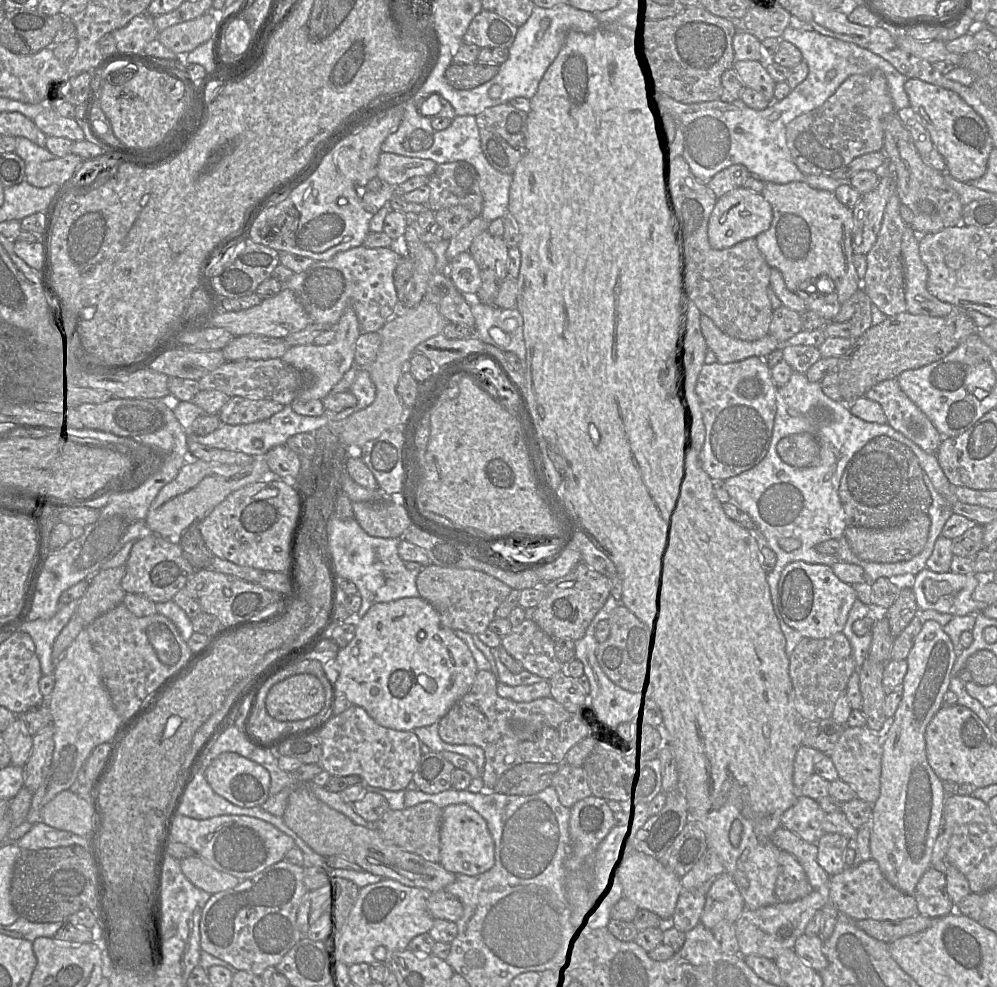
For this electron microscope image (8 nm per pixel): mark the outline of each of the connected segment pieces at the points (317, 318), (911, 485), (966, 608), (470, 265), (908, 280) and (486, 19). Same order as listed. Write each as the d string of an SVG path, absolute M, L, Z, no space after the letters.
M361 245L359 247L355 247L343 252L339 252L336 255L334 255L330 260L314 261L313 264L307 270L297 274L294 273L286 283L282 283L282 284L284 287L287 287L295 294L299 302L304 307L306 313L308 314L311 323L323 323L323 324L329 324L331 326L335 326L340 320L346 307L352 307L356 312L361 332L363 333L379 332L379 330L384 326L384 324L392 317L394 317L400 309L400 301L397 297L397 292L394 284L394 271L400 261L400 258L402 257L398 254L397 248L391 248L391 247L367 248L364 245Z
M878 436L870 440L848 463L839 486L839 497L847 527L889 529L927 515L931 494L923 481L917 456L902 443Z
M927 567L910 581L918 612L935 610L953 616L977 614L978 607L973 600L973 592L979 580L976 574L933 572Z
M468 251L449 263L447 274L462 294L476 294L481 286L478 266Z
M907 226L902 236L902 262L905 280L906 311L913 315L926 315L932 317L944 317L952 313L953 306L942 302L927 290L928 269L921 260L919 242L915 238L914 229Z
M482 10L471 21L463 36L463 43L475 44L479 48L509 48L516 37L518 28L496 13Z

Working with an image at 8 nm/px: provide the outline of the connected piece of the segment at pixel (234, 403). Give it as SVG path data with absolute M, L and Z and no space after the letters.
M234 396L222 407L218 416L229 425L250 424L270 418L284 409L274 401Z

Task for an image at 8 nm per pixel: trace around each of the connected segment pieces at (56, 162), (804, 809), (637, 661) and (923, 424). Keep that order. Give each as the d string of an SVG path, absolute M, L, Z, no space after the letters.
M69 153L45 162L25 163L25 180L38 188L58 184L58 188L68 185L78 166L86 159Z
M799 794L795 804L782 815L781 824L804 841L817 845L826 833L823 829L825 816L817 801Z
M617 601L617 606L611 612L608 619L610 634L608 638L598 643L596 658L599 666L605 675L617 686L633 693L643 693L645 688L650 685L647 660L647 632L642 622L621 602Z
M897 379L869 389L865 397L878 402L887 423L928 453L936 453L942 435L920 408L901 390Z

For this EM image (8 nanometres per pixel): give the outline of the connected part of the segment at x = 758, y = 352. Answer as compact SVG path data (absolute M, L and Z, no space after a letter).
M703 316L701 325L709 349L716 356L717 362L722 364L742 361L752 356L765 358L781 346L770 334L754 341L733 338L720 330L712 320Z

